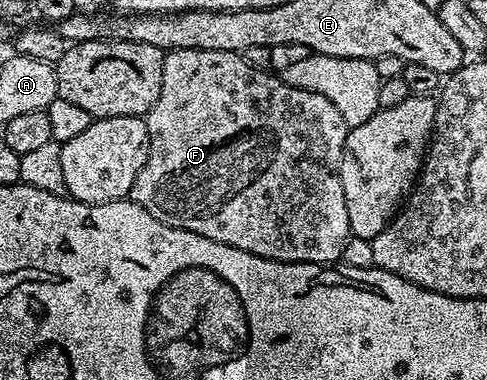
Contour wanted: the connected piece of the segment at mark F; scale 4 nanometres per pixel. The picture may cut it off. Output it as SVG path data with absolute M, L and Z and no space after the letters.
M171 48L163 58L163 86L159 86L159 98L155 98L155 106L143 118L149 135L149 153L143 170L139 170L139 178L135 178L135 186L131 199L151 218L159 218L167 226L175 226L183 230L191 230L203 238L211 238L215 242L223 242L227 246L235 246L239 250L247 250L247 254L255 254L259 258L278 260L288 264L328 264L336 265L337 260L345 252L351 241L347 204L344 202L344 186L341 181L341 163L345 158L345 139L350 132L349 125L343 122L343 114L335 110L332 102L327 102L323 94L308 92L295 86L287 86L280 75L264 68L256 68L248 64L240 52L227 50L203 50L202 48Z

